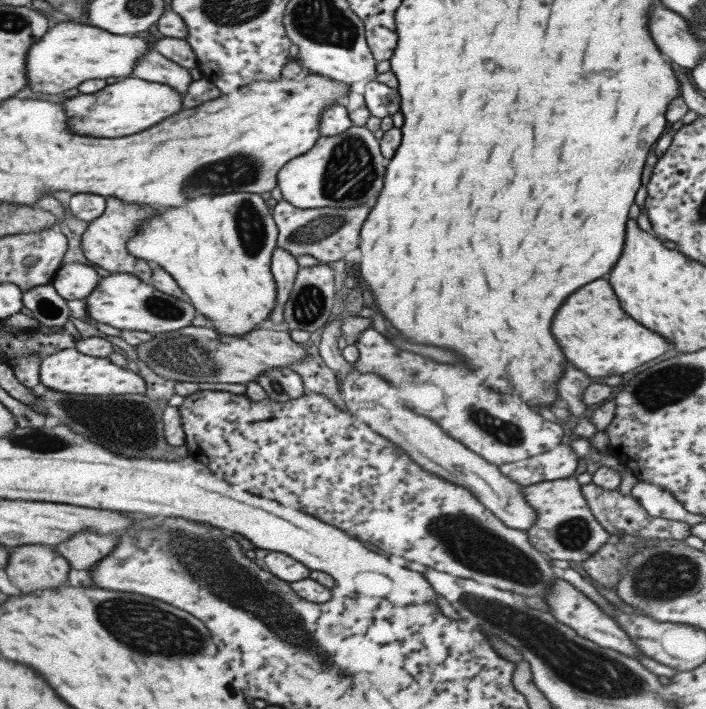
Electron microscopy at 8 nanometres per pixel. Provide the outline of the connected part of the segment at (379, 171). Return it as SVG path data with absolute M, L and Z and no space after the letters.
M365 126L347 128L335 136L319 136L315 144L307 152L286 162L277 172L276 186L282 199L299 209L315 208L351 208L351 206L373 206L382 188L385 166L389 159L383 158L379 150L378 141L373 133Z

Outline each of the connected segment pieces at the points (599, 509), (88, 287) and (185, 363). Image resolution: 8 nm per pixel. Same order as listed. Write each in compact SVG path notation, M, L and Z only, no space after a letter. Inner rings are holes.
M593 483L581 485L580 488L585 501L595 517L595 520L605 529L609 535L633 534L645 539L678 540L689 536L689 525L687 523L676 522L653 518L633 499L630 494L621 494L617 489L603 489Z
M69 262L56 271L49 284L65 301L82 300L91 294L99 278L90 266Z
M189 325L185 328L155 333L151 340L133 346L137 358L157 376L176 382L231 382L245 384L271 368L289 368L307 352L290 339L289 331L255 327L243 335L223 335L213 327Z

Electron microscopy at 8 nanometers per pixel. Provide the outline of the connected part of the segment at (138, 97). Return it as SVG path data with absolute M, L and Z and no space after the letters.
M140 78L117 80L95 94L77 94L61 102L67 116L67 128L75 134L87 134L93 138L119 138L141 132L159 120L181 109L182 95L165 84L147 82Z

